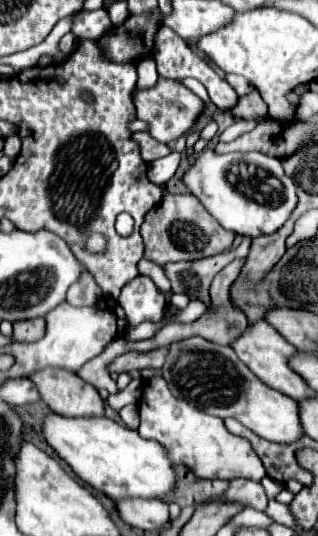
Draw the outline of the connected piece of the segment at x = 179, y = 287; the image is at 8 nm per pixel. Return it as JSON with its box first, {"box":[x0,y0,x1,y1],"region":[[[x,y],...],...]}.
{"box":[164,238,250,308],"region":[[[244,238],[242,244],[234,250],[192,262],[172,262],[164,266],[164,272],[172,282],[172,292],[188,294],[190,300],[200,300],[206,304],[206,308],[210,308],[212,300],[208,290],[212,278],[234,258],[246,258],[248,250],[250,250],[250,238]]]}

